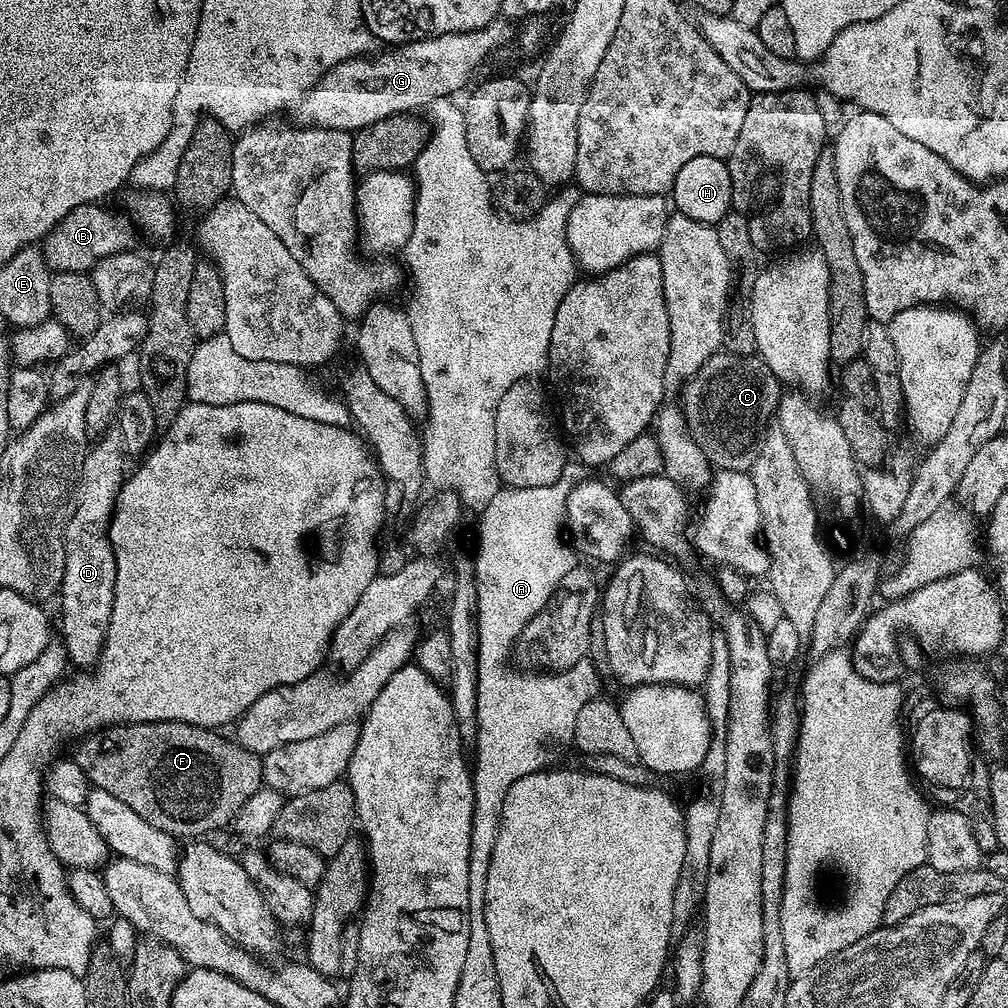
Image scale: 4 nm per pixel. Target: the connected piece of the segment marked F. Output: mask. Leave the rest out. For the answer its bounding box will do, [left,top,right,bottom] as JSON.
[74,720,262,838]

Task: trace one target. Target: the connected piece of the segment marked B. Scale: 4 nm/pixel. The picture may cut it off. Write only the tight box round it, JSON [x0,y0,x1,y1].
[42,203,138,273]

